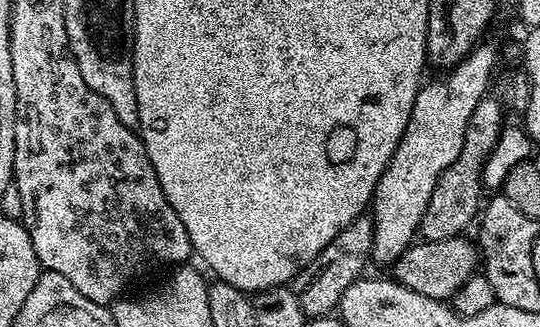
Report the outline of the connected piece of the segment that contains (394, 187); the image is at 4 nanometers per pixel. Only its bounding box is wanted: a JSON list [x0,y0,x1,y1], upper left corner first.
[369,43,497,266]

